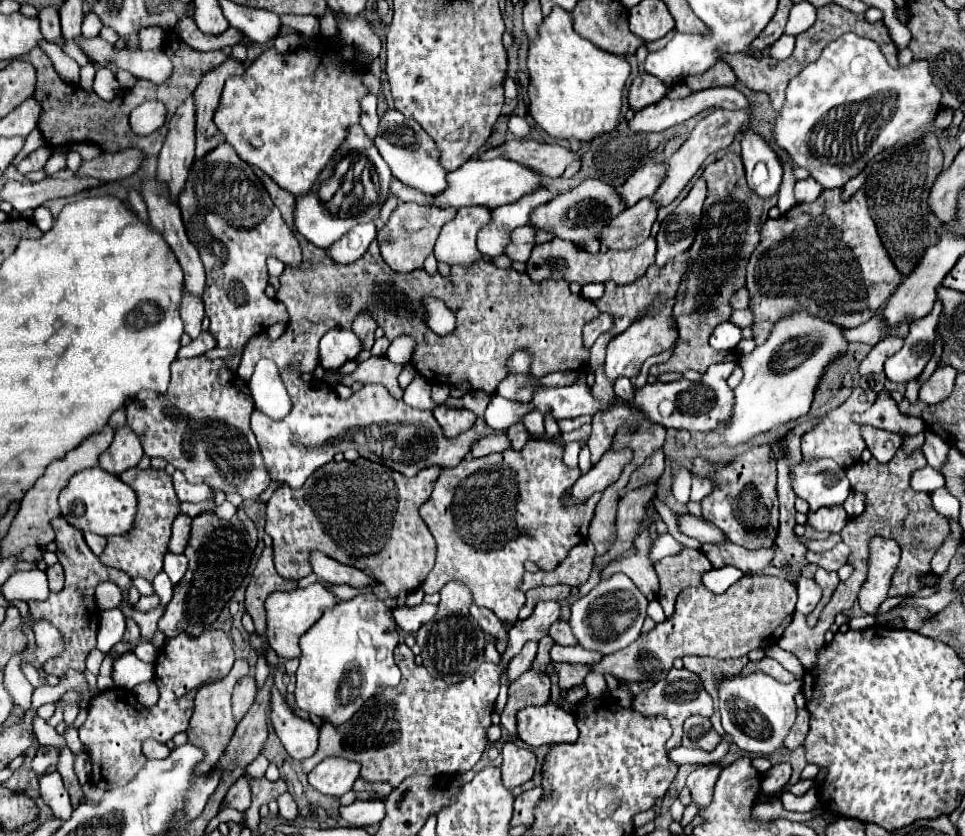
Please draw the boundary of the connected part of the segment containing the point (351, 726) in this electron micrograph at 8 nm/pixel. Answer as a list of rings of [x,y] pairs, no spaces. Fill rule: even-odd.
[[[559,600],[539,602],[535,606],[533,614],[527,620],[517,620],[515,626],[511,628],[511,644],[505,650],[505,654],[501,658],[501,664],[493,666],[493,664],[485,662],[485,664],[481,664],[481,668],[471,678],[463,680],[461,684],[445,684],[443,680],[431,678],[423,666],[415,664],[415,656],[413,656],[411,648],[407,648],[401,642],[395,648],[395,660],[397,660],[397,666],[401,670],[399,686],[397,688],[385,688],[377,696],[369,698],[369,702],[363,704],[361,712],[357,712],[351,720],[347,720],[341,726],[333,726],[331,722],[323,720],[321,734],[319,734],[319,748],[311,758],[305,758],[301,762],[303,770],[309,772],[321,760],[325,760],[329,756],[339,756],[339,758],[361,762],[361,776],[365,780],[369,780],[369,782],[389,782],[393,788],[397,788],[407,776],[413,776],[413,774],[437,776],[437,774],[463,774],[463,772],[471,770],[487,748],[485,732],[491,726],[491,714],[493,714],[493,706],[495,706],[495,700],[497,700],[497,694],[499,694],[499,676],[501,676],[507,660],[511,660],[523,648],[525,642],[529,642],[529,640],[539,642],[543,636],[547,636],[549,626],[557,618],[561,618],[561,602]]]

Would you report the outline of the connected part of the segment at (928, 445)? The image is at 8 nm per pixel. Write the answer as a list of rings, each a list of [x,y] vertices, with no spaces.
[[[927,430],[925,432],[925,444],[923,444],[923,454],[929,466],[933,468],[941,468],[941,464],[945,462],[945,456],[949,452],[949,444],[945,444],[945,440],[941,440],[941,436],[937,436],[935,432]]]

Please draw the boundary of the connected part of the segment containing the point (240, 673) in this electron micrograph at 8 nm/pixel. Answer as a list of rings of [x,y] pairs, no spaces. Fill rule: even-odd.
[[[235,660],[233,670],[223,680],[207,684],[207,686],[203,686],[201,690],[197,691],[194,700],[194,713],[187,729],[187,741],[199,746],[205,752],[201,764],[197,764],[195,768],[197,775],[209,772],[215,766],[215,762],[221,758],[221,754],[225,752],[225,748],[227,748],[227,744],[229,744],[229,740],[231,740],[231,736],[235,732],[237,724],[233,720],[233,714],[231,714],[231,692],[235,688],[237,680],[247,676],[247,672],[249,672],[249,664],[245,660]]]

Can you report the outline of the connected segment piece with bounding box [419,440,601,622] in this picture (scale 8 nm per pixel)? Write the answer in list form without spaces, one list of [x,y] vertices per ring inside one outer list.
[[[527,440],[521,452],[509,448],[485,458],[463,460],[457,468],[443,468],[431,498],[419,508],[423,522],[437,540],[435,568],[421,586],[425,594],[435,594],[447,582],[457,580],[471,590],[477,606],[489,608],[495,612],[495,616],[499,616],[499,620],[515,622],[526,601],[525,593],[519,590],[519,583],[525,573],[525,560],[535,562],[543,572],[551,572],[565,560],[573,546],[587,540],[589,524],[601,493],[595,493],[585,504],[565,506],[563,494],[579,476],[579,468],[569,468],[563,464],[563,448],[545,440]]]

